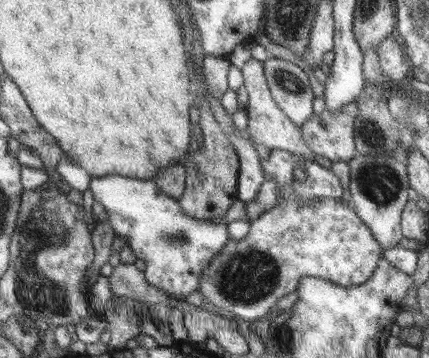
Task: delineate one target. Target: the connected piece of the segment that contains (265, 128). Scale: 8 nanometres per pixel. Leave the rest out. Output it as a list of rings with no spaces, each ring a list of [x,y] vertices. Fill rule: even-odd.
[[[249,59],[241,69],[244,76],[244,88],[248,94],[248,104],[245,111],[248,113],[248,128],[250,133],[251,144],[258,150],[261,160],[268,159],[273,150],[284,150],[289,154],[300,156],[310,161],[315,160],[314,152],[308,147],[306,141],[302,138],[301,127],[296,126],[282,110],[280,106],[274,102],[274,98],[267,85],[264,72],[264,63],[260,60]]]

